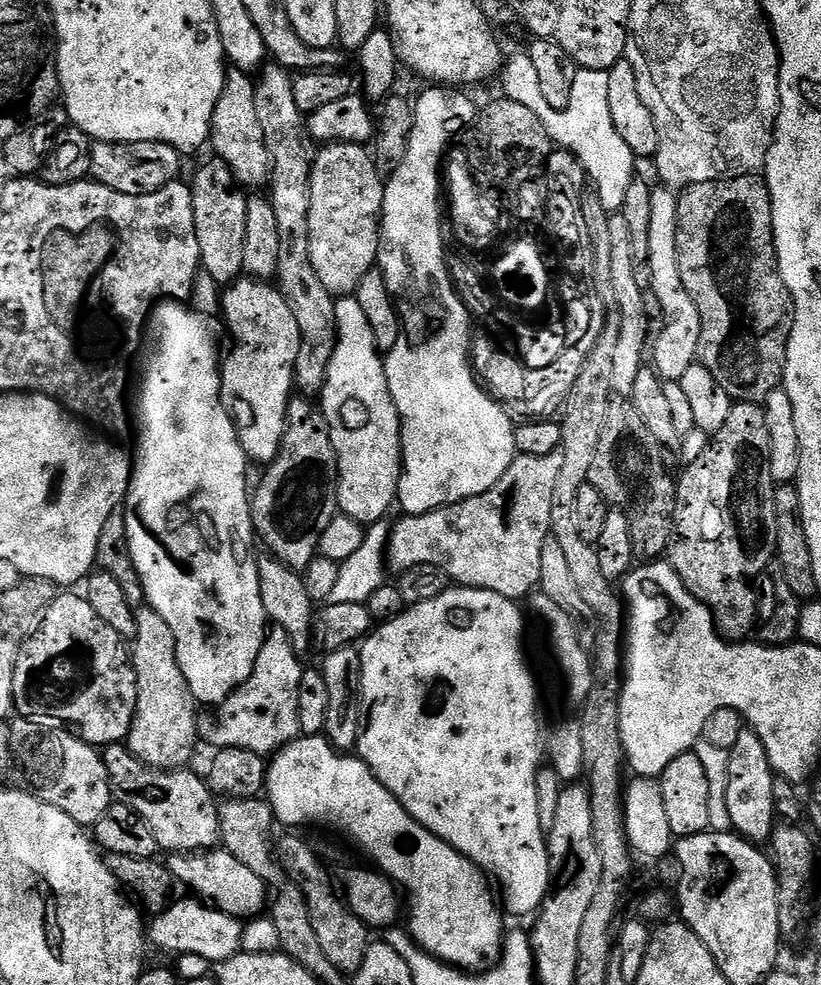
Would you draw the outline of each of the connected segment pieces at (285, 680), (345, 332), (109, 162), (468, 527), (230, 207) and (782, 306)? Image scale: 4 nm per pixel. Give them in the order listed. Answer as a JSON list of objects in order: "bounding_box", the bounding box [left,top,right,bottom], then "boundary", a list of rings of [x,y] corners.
[{"bounding_box":[212,626,306,754],"boundary":[[[276,626],[269,631],[250,678],[219,705],[216,720],[220,728],[212,732],[217,749],[246,748],[251,752],[275,754],[301,735],[300,687],[306,668],[300,665],[300,656],[284,628]]]},{"bounding_box":[322,295,400,526],"boundary":[[[355,295],[337,299],[336,349],[324,384],[322,411],[336,446],[339,511],[365,526],[385,519],[392,504],[394,508],[397,503],[396,491],[400,485],[400,414],[390,392],[385,363],[385,357],[376,347],[374,330]]]},{"bounding_box":[92,142,182,194],"boundary":[[[138,142],[137,144],[92,145],[92,175],[97,184],[118,190],[122,194],[150,194],[162,190],[177,179],[180,172],[182,153],[166,142]]]},{"bounding_box":[386,451,563,602],"boundary":[[[563,451],[541,456],[517,455],[502,478],[490,490],[461,504],[447,504],[444,508],[426,514],[401,515],[401,520],[391,525],[388,536],[386,564],[399,574],[414,566],[438,566],[457,585],[465,588],[485,588],[502,594],[507,600],[517,602],[531,597],[537,591],[542,574],[542,550],[552,531],[552,508],[556,505],[558,474],[562,474]]]},{"bounding_box":[191,158,248,286],"boundary":[[[212,158],[209,164],[201,166],[196,174],[196,181],[191,181],[192,197],[194,198],[194,226],[198,234],[200,247],[200,262],[203,271],[214,278],[214,282],[221,286],[233,284],[241,279],[244,272],[244,259],[246,258],[246,202],[248,196],[242,191],[241,185],[236,183],[228,165],[219,158]]]},{"bounding_box":[678,174,794,405],"boundary":[[[753,174],[751,176],[729,176],[727,180],[711,180],[710,182],[698,182],[692,184],[689,188],[683,189],[678,196],[678,270],[682,270],[682,282],[686,286],[686,290],[690,294],[690,298],[694,298],[694,306],[698,306],[698,314],[702,322],[702,334],[698,342],[698,350],[700,355],[698,357],[699,363],[706,366],[706,370],[710,370],[710,374],[714,374],[714,378],[718,378],[718,382],[722,386],[722,390],[726,390],[726,394],[731,396],[733,401],[743,402],[745,404],[759,404],[763,405],[764,399],[771,394],[775,388],[781,387],[784,383],[784,371],[786,370],[786,354],[788,353],[788,339],[792,333],[792,321],[794,319],[794,309],[792,307],[792,295],[788,292],[786,282],[780,273],[778,266],[778,258],[776,257],[776,239],[774,238],[774,222],[772,221],[772,195],[768,193],[767,179],[761,178],[759,175]]]}]

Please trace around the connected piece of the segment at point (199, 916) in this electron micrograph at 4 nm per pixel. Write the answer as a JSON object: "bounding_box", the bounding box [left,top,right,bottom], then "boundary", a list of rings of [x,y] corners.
{"bounding_box":[150,899,244,962],"boundary":[[[199,899],[180,900],[150,924],[150,940],[168,952],[185,952],[188,956],[201,956],[204,960],[223,962],[237,955],[244,943],[244,924],[236,917],[219,912],[217,908]]]}

